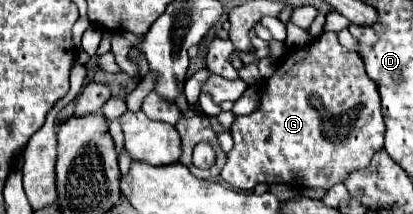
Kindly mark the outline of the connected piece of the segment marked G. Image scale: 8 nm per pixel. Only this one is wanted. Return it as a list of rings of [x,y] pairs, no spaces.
[[[322,33],[314,43],[294,49],[290,51],[276,67],[276,73],[268,79],[268,83],[262,87],[260,91],[260,107],[246,117],[236,117],[234,125],[230,127],[230,133],[234,137],[234,149],[228,153],[228,161],[222,169],[222,179],[228,181],[232,187],[240,189],[240,191],[252,191],[258,183],[286,183],[292,185],[296,189],[306,189],[306,187],[320,187],[320,189],[330,189],[336,183],[342,183],[352,171],[358,169],[366,169],[374,151],[380,151],[384,147],[384,119],[382,119],[382,111],[380,111],[380,95],[378,89],[374,85],[374,81],[366,75],[364,71],[364,61],[356,51],[348,51],[346,47],[342,47],[336,39],[336,33]]]

